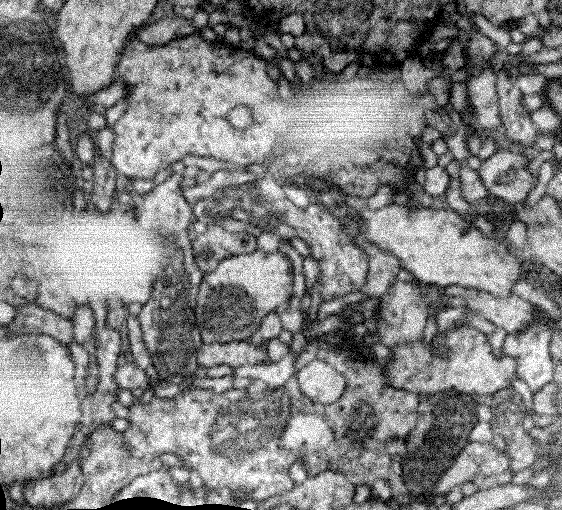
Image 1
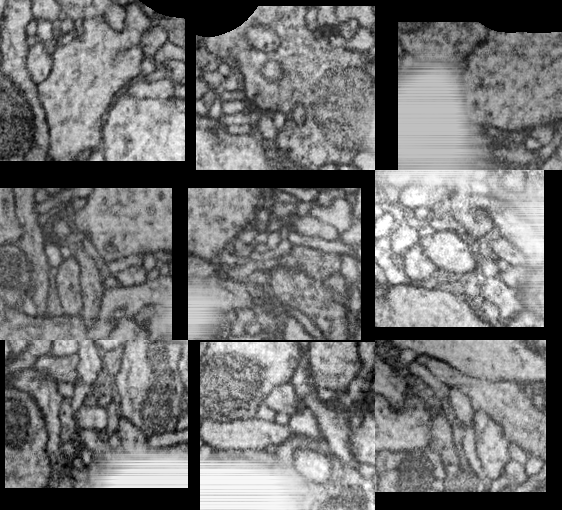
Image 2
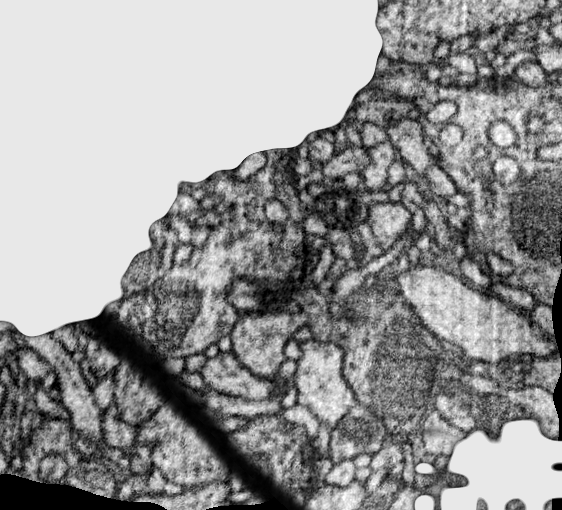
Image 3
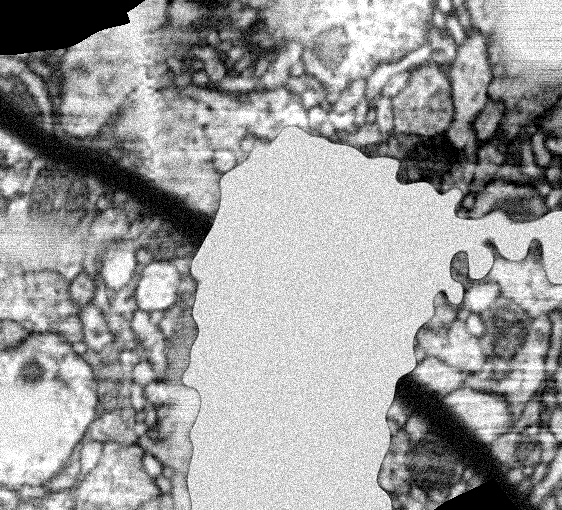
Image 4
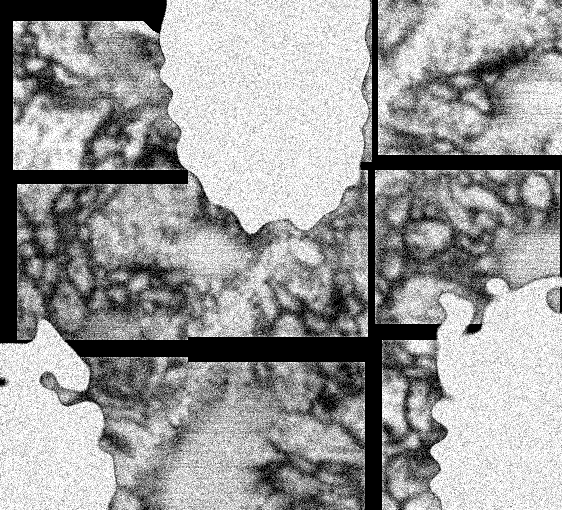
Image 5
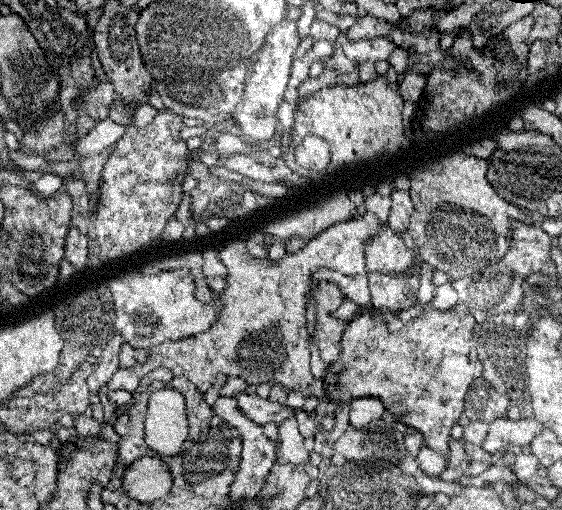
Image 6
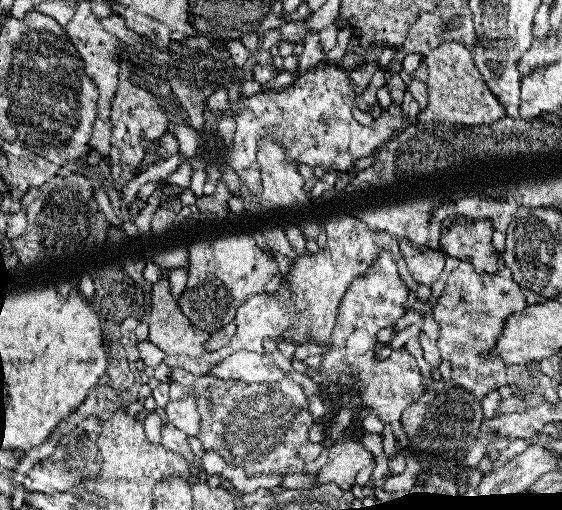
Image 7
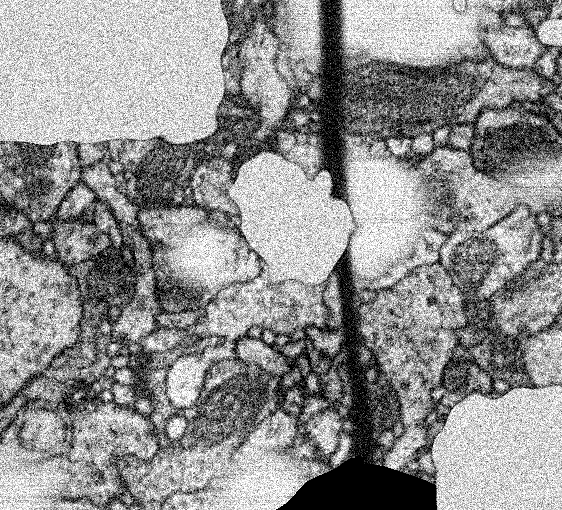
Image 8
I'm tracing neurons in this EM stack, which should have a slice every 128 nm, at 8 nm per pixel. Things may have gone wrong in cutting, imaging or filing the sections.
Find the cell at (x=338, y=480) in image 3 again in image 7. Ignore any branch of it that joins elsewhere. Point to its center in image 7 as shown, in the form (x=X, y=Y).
(x=508, y=405)

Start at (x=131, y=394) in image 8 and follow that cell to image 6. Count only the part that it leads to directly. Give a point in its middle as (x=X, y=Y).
(x=87, y=427)

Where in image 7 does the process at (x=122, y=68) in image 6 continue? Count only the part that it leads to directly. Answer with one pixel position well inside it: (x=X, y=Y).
(x=136, y=113)

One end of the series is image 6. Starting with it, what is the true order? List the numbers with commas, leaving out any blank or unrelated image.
6, 8, 7, 4, 1, 2, 5, 3

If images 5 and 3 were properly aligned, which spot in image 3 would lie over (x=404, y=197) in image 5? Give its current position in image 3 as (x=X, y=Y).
(x=376, y=168)

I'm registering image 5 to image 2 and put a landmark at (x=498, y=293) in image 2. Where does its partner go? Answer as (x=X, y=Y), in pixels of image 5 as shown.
(x=491, y=269)

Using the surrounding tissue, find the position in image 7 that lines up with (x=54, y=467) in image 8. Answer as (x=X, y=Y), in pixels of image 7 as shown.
(x=90, y=494)

